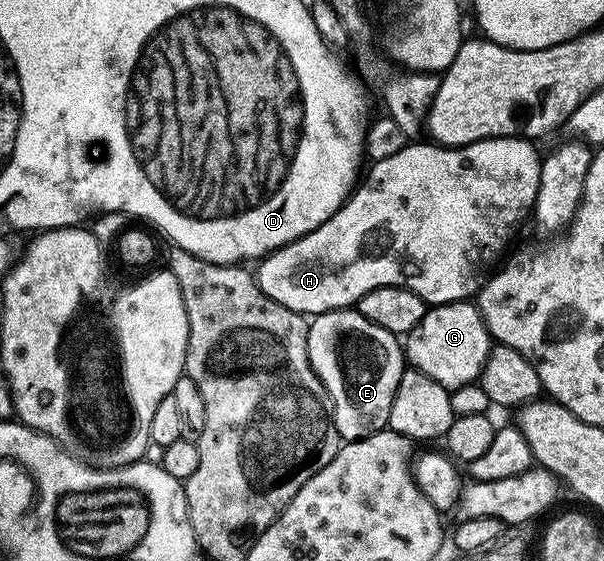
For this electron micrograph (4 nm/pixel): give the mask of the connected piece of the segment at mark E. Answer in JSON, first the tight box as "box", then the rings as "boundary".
{"box":[307,308,405,442],"boundary":[[[344,308],[327,310],[324,314],[316,314],[310,319],[307,347],[311,367],[323,381],[323,387],[327,389],[340,439],[356,442],[358,438],[368,438],[379,430],[388,429],[389,408],[393,408],[393,396],[397,392],[397,384],[401,384],[401,376],[405,369],[405,350],[400,339],[385,328],[373,324],[373,320],[365,320],[365,316],[361,316],[358,309]]]}

